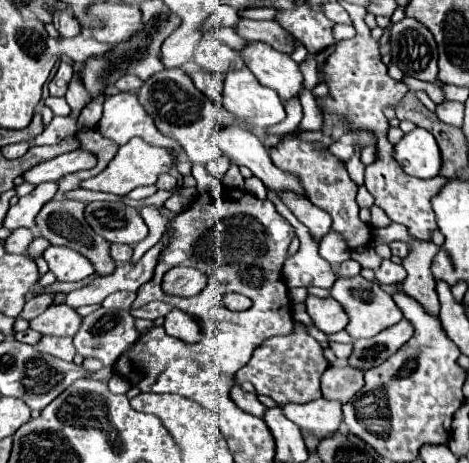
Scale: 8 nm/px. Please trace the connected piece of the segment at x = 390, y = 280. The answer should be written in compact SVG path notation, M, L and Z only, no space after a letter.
M382 260L380 268L376 270L376 280L382 284L400 284L406 278L406 270L402 264L396 264L392 260Z

